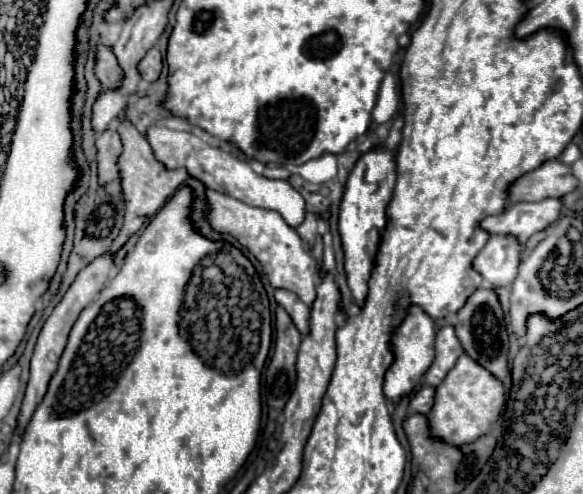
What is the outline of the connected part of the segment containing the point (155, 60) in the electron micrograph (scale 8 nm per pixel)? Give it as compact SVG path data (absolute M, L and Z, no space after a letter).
M150 48L150 52L146 52L146 56L140 60L138 72L140 72L142 80L154 82L160 76L160 70L162 70L162 56L160 56L158 48Z

